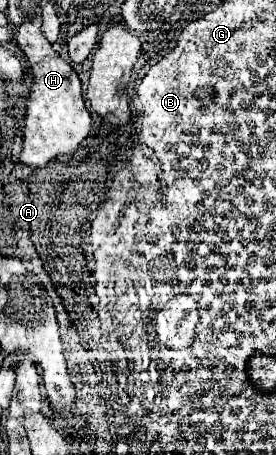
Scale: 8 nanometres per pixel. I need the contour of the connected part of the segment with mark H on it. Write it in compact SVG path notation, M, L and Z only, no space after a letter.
M41 18L23 22L17 28L17 46L23 50L29 70L33 74L33 86L27 98L27 114L23 126L23 150L21 162L33 168L45 166L59 154L73 152L91 130L91 114L85 108L81 96L81 82L75 70L51 48L49 40L41 34Z

